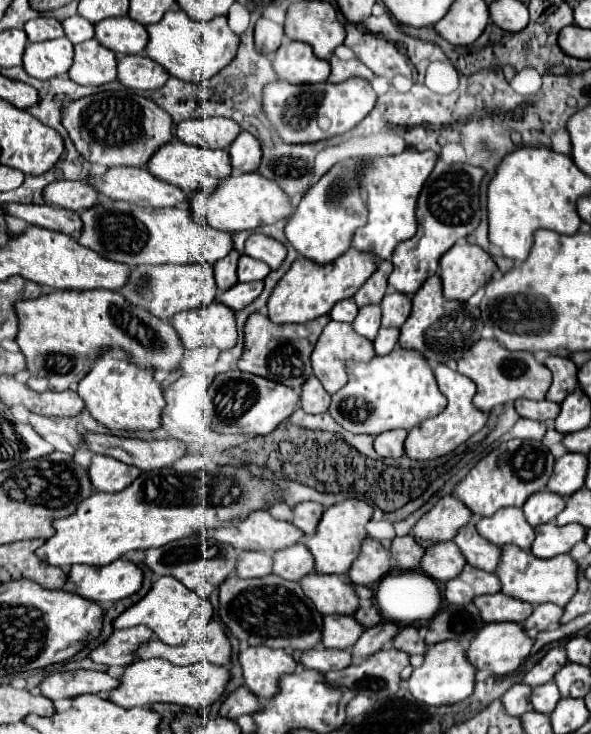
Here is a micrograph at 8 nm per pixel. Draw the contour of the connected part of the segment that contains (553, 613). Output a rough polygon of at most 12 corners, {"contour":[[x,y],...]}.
{"contour":[[541,603],[523,621],[525,629],[555,629],[561,607]]}

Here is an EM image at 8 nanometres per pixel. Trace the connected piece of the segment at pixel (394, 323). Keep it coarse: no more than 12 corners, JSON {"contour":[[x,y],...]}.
{"contour":[[389,291],[383,301],[383,327],[401,327],[411,299]]}

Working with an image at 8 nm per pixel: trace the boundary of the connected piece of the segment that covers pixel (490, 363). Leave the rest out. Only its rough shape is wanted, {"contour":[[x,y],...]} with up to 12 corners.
{"contour":[[479,339],[457,361],[489,413],[519,397],[543,401],[551,371],[529,351]]}

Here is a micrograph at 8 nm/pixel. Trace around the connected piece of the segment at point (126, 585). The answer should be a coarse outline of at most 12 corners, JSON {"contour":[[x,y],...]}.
{"contour":[[127,559],[75,565],[75,593],[101,605],[137,593],[143,571]]}

